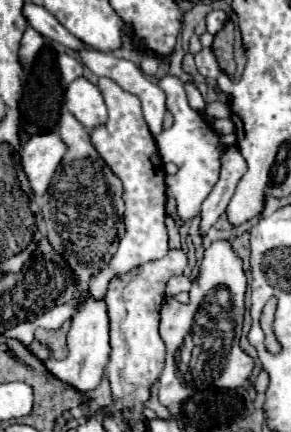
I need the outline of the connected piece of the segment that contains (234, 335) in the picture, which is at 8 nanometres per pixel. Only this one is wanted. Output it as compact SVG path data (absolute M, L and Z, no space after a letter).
M214 241L204 251L204 259L200 263L200 273L192 281L190 287L190 303L180 305L176 299L166 299L162 305L162 317L160 317L160 333L166 343L166 365L160 375L160 403L166 405L172 413L180 415L182 403L190 399L196 391L208 389L208 387L220 387L220 389L234 389L246 385L254 361L248 357L240 347L240 335L242 335L242 317L244 317L244 291L246 291L246 275L240 255L234 251L230 241Z

